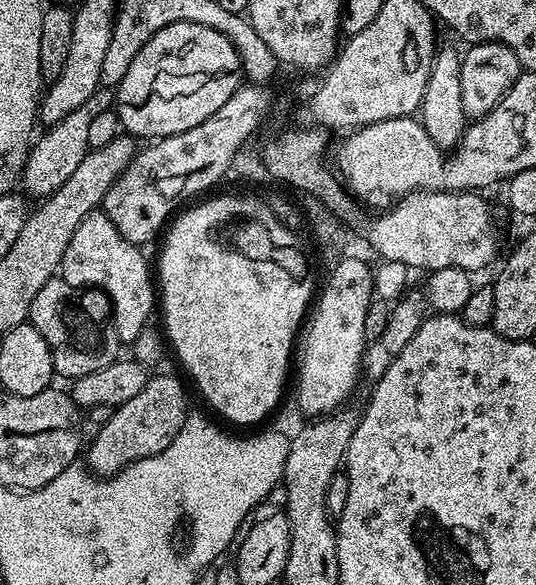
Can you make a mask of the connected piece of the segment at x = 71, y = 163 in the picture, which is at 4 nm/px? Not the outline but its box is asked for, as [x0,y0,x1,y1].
[20,87,114,198]

